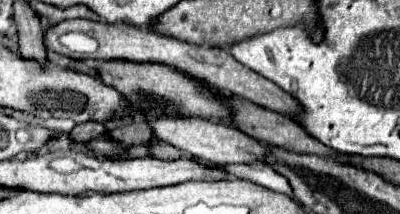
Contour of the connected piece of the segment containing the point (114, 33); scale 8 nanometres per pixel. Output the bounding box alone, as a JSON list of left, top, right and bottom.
[43,19,301,119]

